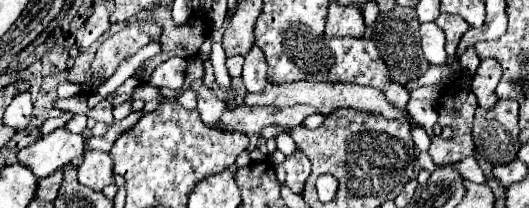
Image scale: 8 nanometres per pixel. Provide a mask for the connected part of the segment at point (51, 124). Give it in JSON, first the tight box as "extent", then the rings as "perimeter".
{"extent":[42,112,74,134],"perimeter":[[[64,112],[60,117],[46,120],[46,122],[44,122],[44,126],[42,126],[42,132],[44,132],[44,134],[48,134],[48,132],[52,132],[57,128],[65,126],[70,122],[70,120],[72,120],[72,116],[74,116],[72,112]]]}

